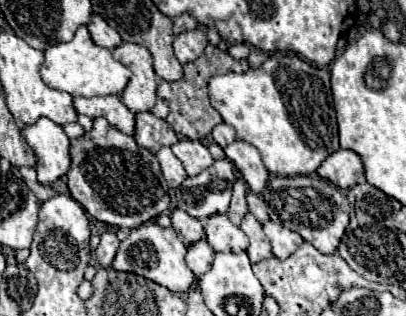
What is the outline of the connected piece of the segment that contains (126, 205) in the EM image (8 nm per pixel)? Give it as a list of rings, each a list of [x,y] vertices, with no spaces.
[[[96,118],[94,128],[90,132],[86,132],[78,140],[72,140],[70,156],[72,156],[72,168],[68,174],[70,194],[96,220],[108,226],[136,228],[144,222],[154,220],[156,216],[170,208],[168,186],[160,172],[156,156],[152,174],[152,152],[138,148],[132,136],[122,134],[118,128],[110,126],[106,118]]]

